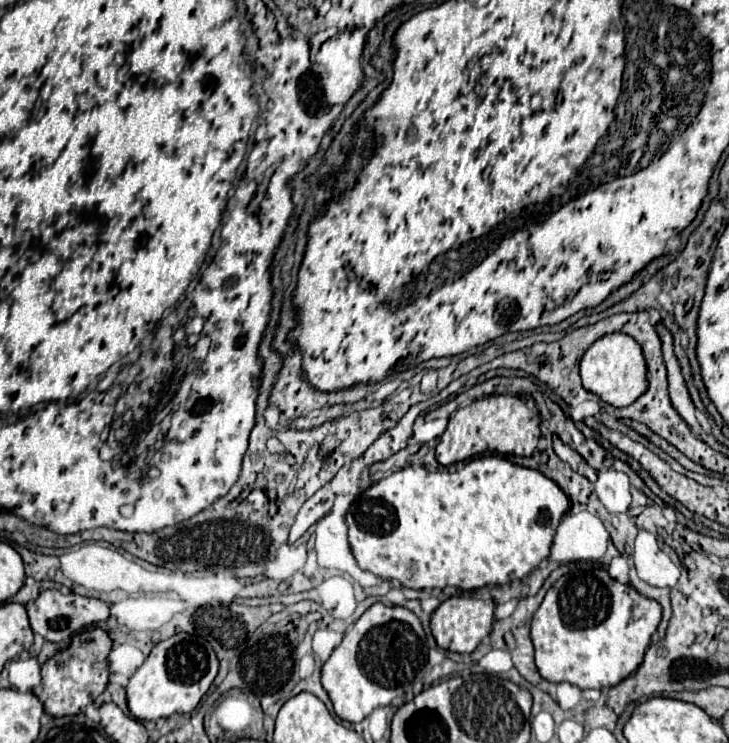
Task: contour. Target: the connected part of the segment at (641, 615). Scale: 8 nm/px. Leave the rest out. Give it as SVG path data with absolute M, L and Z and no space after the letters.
M607 568L569 572L551 586L533 616L535 666L549 682L571 682L581 690L613 688L631 672L637 672L659 620L661 606L637 594L631 584L613 580Z

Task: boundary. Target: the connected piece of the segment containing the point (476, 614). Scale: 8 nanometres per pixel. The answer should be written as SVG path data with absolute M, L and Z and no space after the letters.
M469 596L447 598L431 616L431 634L437 640L437 646L449 652L459 652L459 654L473 652L477 644L491 632L493 610L495 610L493 600L479 600L479 598L469 598Z

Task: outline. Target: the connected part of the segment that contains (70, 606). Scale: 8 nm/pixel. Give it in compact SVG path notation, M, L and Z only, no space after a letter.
M43 590L37 600L27 604L27 614L29 614L33 632L41 634L45 640L61 642L61 640L67 640L77 630L81 630L83 626L105 620L109 616L109 606L97 598L87 598L87 596L79 596L73 592L63 594L61 590Z

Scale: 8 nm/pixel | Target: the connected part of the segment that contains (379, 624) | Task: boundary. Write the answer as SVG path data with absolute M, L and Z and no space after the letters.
M373 604L353 626L321 668L321 684L341 720L361 722L375 708L387 706L395 696L413 690L415 678L427 664L425 632L419 618L403 606Z

